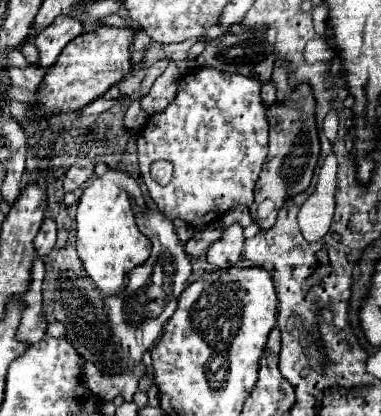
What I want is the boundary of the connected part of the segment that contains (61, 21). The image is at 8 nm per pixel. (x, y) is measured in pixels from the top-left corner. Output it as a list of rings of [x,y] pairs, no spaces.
[[[58,16],[48,28],[44,28],[36,38],[34,44],[40,52],[40,68],[50,68],[56,58],[60,56],[62,48],[84,32],[84,24],[72,16]]]

